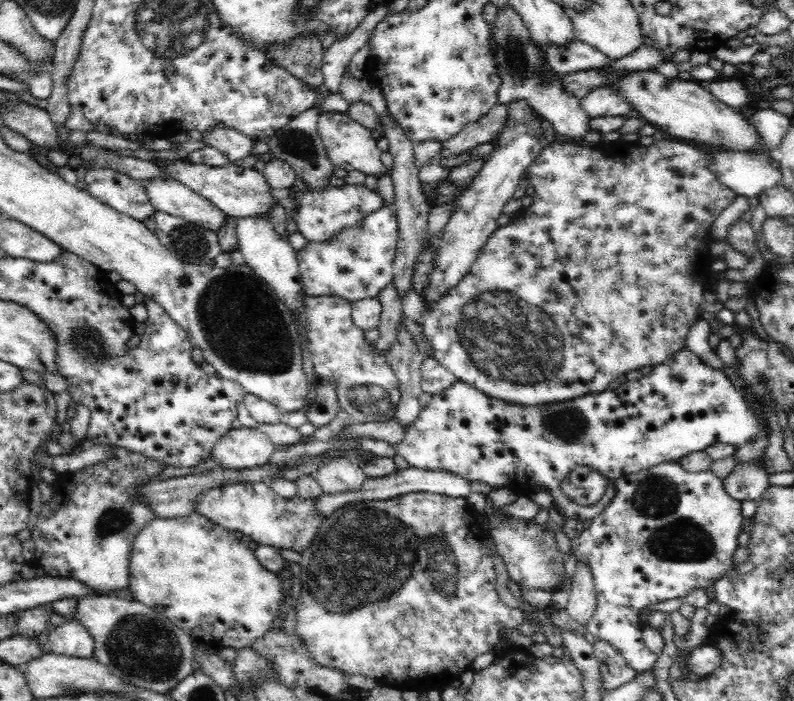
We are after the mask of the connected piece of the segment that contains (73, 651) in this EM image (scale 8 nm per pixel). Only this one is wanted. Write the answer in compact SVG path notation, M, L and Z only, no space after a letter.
M75 619L67 620L64 625L49 631L47 642L48 649L54 654L76 658L94 657L94 637Z

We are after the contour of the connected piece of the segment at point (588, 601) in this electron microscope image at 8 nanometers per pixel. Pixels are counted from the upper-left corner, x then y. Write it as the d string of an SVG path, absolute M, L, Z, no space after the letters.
M577 560L570 586L566 612L578 623L586 625L596 611L596 591L587 562Z

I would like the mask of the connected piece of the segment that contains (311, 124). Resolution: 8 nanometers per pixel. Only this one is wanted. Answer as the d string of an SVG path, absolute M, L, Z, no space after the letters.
M312 107L291 120L287 126L276 130L268 140L268 153L272 158L288 162L298 176L302 176L305 186L322 188L328 184L328 176L332 176L332 163L326 157L326 151L317 134L319 110Z

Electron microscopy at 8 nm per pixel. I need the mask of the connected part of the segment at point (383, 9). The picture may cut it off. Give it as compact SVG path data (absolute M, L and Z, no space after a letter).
M389 4L378 6L358 24L344 40L337 40L325 48L321 65L323 83L332 92L340 92L340 83L352 56L371 38L375 27L385 19Z

